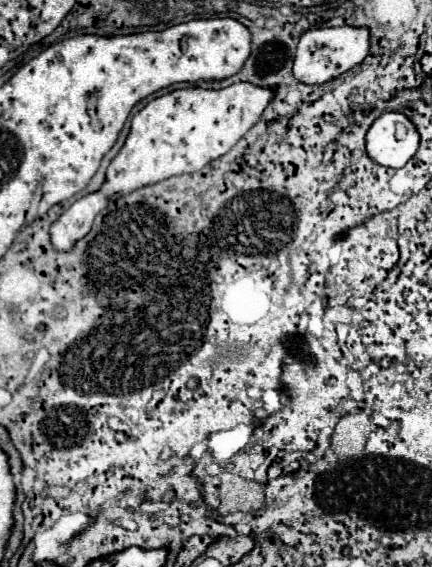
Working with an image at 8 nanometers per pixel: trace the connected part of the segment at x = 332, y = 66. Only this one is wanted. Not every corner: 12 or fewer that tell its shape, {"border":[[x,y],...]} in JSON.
{"border":[[368,28],[302,34],[294,76],[324,84],[360,64]]}

